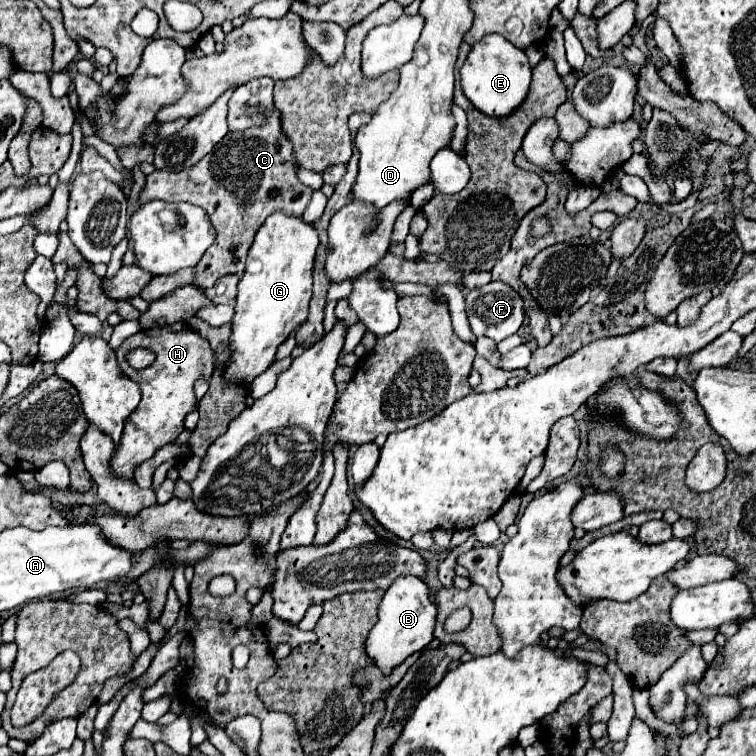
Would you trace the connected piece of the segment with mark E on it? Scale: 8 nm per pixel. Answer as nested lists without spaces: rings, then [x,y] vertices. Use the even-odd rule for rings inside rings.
[[[487,35],[473,45],[461,67],[461,87],[465,97],[481,113],[501,119],[511,115],[527,97],[531,85],[531,67],[525,51],[515,47],[503,35]]]

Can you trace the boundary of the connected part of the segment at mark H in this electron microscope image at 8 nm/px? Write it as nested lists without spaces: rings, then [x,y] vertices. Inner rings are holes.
[[[173,323],[173,325],[163,325],[147,331],[139,331],[131,337],[127,337],[119,347],[117,347],[117,361],[119,369],[133,381],[139,383],[143,399],[133,411],[127,421],[125,429],[121,435],[121,443],[117,445],[113,457],[111,457],[111,473],[113,477],[123,477],[123,479],[133,479],[133,471],[139,463],[151,459],[163,445],[173,443],[177,435],[183,431],[183,419],[187,413],[195,409],[195,393],[193,393],[193,383],[197,379],[211,379],[211,373],[215,369],[215,353],[209,347],[209,341],[197,335],[187,323]],[[137,347],[147,347],[151,349],[157,359],[151,367],[135,371],[129,367],[125,355],[131,349]]]

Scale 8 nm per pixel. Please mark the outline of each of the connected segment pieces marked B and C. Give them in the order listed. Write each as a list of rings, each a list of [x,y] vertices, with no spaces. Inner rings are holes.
[[[405,575],[403,579],[395,579],[391,587],[385,591],[379,609],[377,609],[377,623],[373,625],[367,641],[365,651],[369,659],[379,667],[379,671],[387,677],[391,671],[401,665],[411,653],[425,649],[433,639],[435,629],[435,615],[437,607],[429,597],[427,585],[419,577]]]
[[[271,111],[267,123],[247,131],[231,131],[225,137],[225,143],[219,143],[219,147],[215,147],[211,155],[205,155],[197,165],[183,171],[161,169],[147,175],[147,183],[141,191],[141,203],[145,205],[153,199],[171,203],[185,201],[207,211],[209,221],[217,231],[217,239],[193,269],[193,287],[207,289],[223,275],[243,275],[247,251],[261,223],[275,211],[301,217],[311,201],[311,193],[313,189],[305,187],[297,179],[295,153],[291,141],[283,135],[279,111]]]

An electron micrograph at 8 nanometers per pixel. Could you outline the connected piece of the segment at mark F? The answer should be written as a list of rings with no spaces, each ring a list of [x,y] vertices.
[[[491,281],[479,289],[471,289],[469,293],[465,293],[465,311],[473,333],[477,337],[491,337],[493,341],[503,341],[505,337],[517,333],[525,317],[523,299],[519,297],[519,293],[499,281]]]

